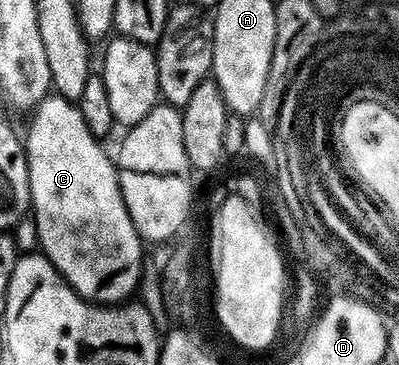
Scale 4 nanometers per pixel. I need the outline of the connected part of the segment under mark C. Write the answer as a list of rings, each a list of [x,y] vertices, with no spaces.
[[[49,94],[36,105],[31,116],[28,137],[25,135],[22,143],[28,155],[32,195],[30,212],[37,224],[39,251],[48,257],[64,281],[84,300],[105,306],[127,301],[140,284],[146,265],[143,259],[145,245],[124,205],[120,193],[120,172],[113,157],[110,152],[108,156],[107,150],[100,145],[103,143],[92,133],[90,126],[86,126],[86,118],[82,118],[79,107],[73,101]]]

